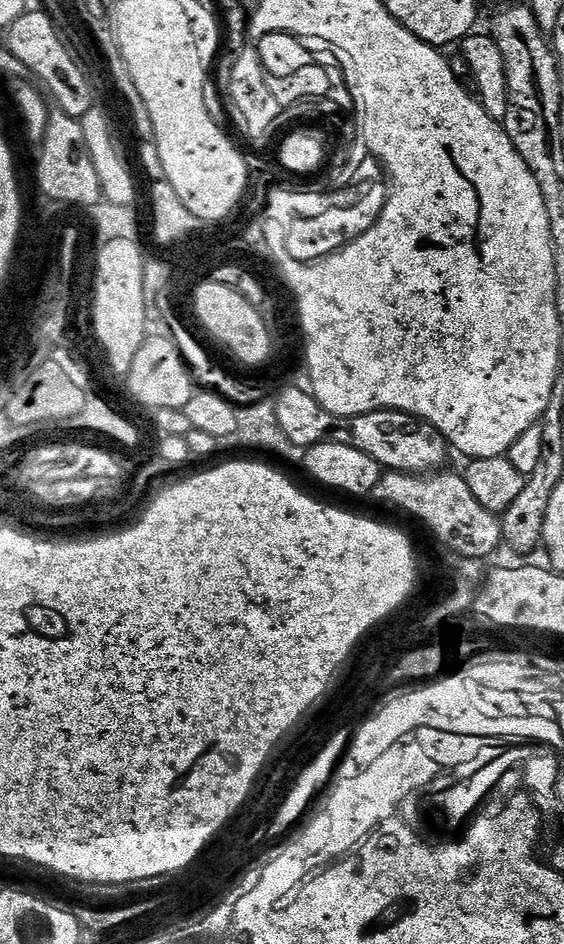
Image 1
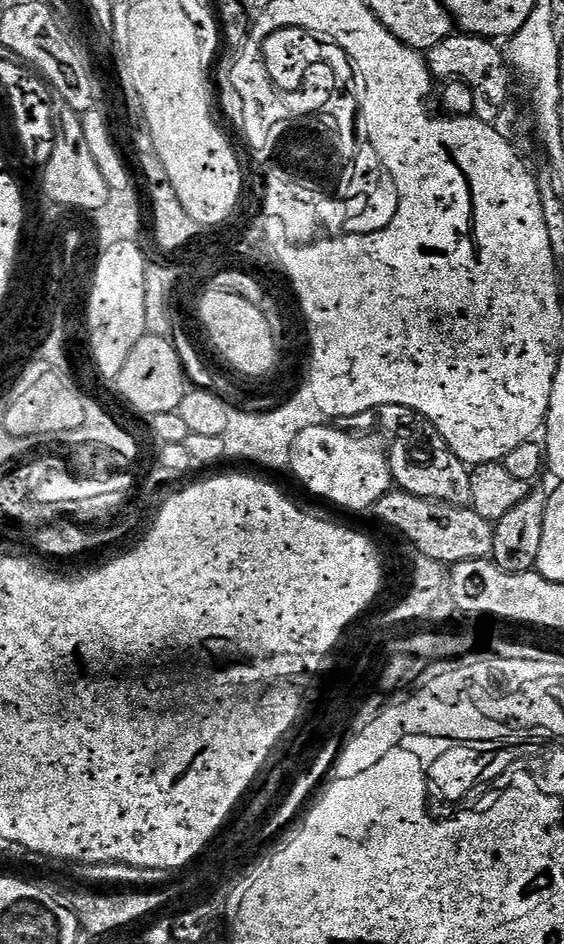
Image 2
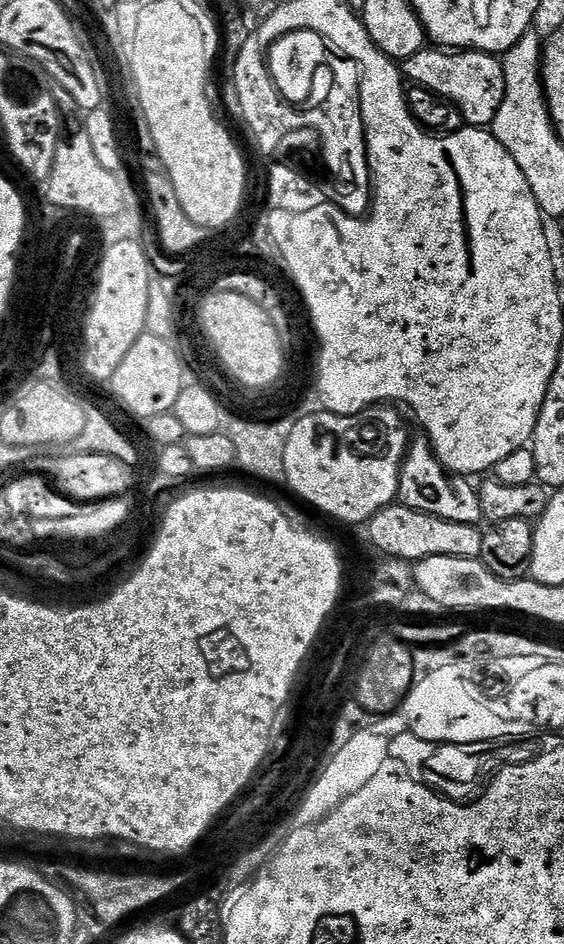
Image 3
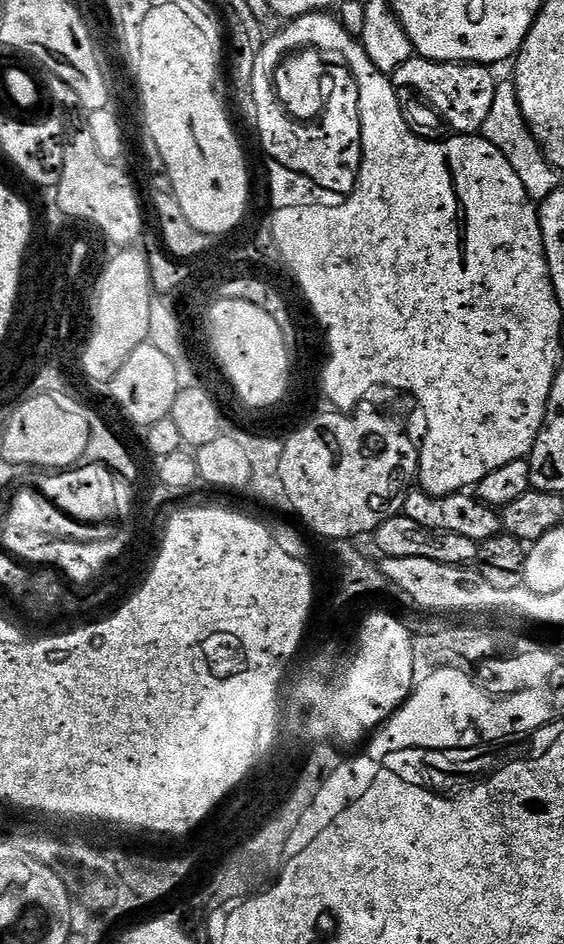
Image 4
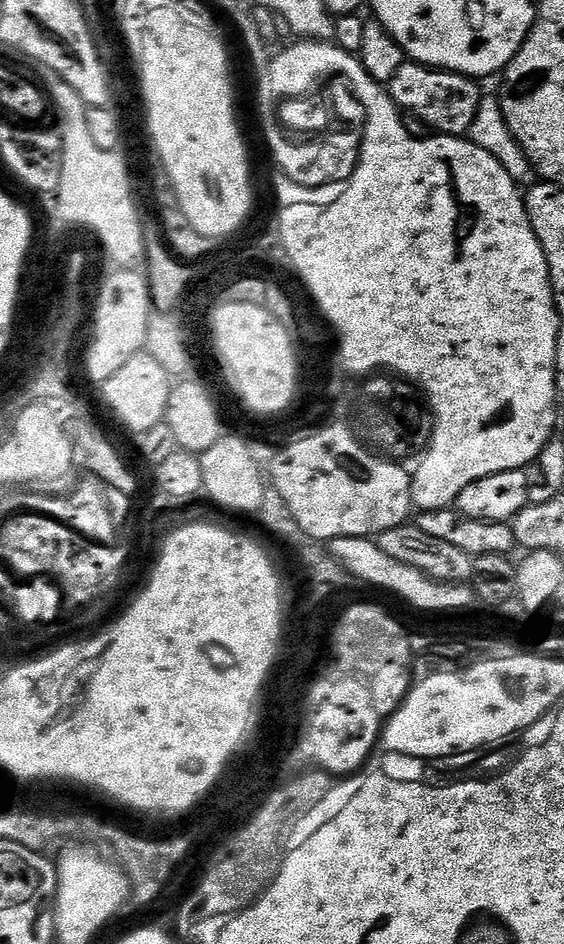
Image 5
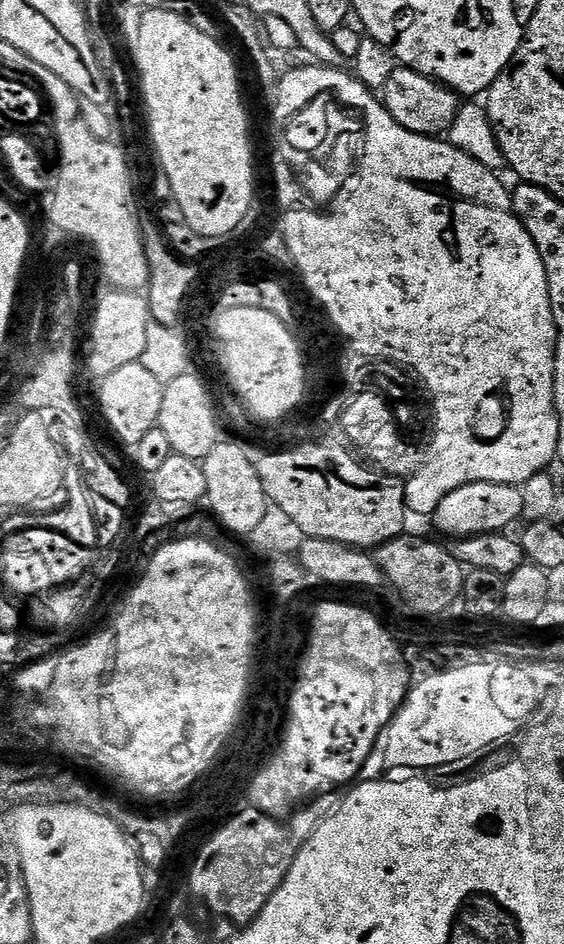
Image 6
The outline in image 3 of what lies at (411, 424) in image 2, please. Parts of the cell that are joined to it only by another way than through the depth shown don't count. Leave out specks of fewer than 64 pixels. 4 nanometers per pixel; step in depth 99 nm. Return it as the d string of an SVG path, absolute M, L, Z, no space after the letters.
M427 435L413 439L408 454L400 466L399 503L422 514L434 514L434 518L446 518L446 522L462 522L462 526L479 525L484 520L482 502L477 485L471 479L457 476L442 466Z

